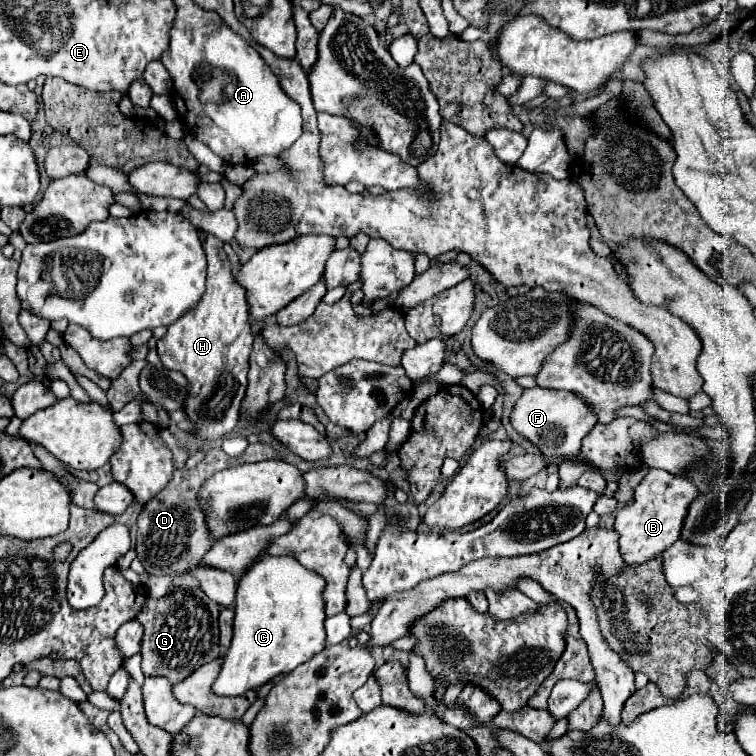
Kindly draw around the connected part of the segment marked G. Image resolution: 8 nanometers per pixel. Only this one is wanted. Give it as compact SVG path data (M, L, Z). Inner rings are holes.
M184 594L174 598L148 598L142 612L138 614L144 626L142 638L142 672L144 676L164 676L170 684L178 684L188 678L196 668L216 660L220 656L218 648L218 610L220 606L210 598L188 598L196 606L186 608Z

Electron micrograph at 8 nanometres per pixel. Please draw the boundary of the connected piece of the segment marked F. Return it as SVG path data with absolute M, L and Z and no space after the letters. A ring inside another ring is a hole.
M538 386L524 390L510 414L510 424L520 436L530 440L540 450L542 456L558 458L558 474L562 480L562 488L574 486L576 480L586 472L584 464L576 464L576 454L582 438L594 428L596 422L598 420L594 420L590 408L586 408L586 404L578 400L578 396L574 396L572 392L548 390Z

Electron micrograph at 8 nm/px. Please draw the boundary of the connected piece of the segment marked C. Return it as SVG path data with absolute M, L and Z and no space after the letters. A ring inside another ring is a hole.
M268 556L268 560L258 560L258 564L252 564L250 572L244 572L236 590L234 636L226 656L222 658L220 674L212 684L212 692L216 696L242 696L248 690L258 690L272 678L292 672L298 664L304 664L316 656L316 652L324 650L326 616L322 610L322 584L324 580L316 572L302 568L302 564L290 556Z

